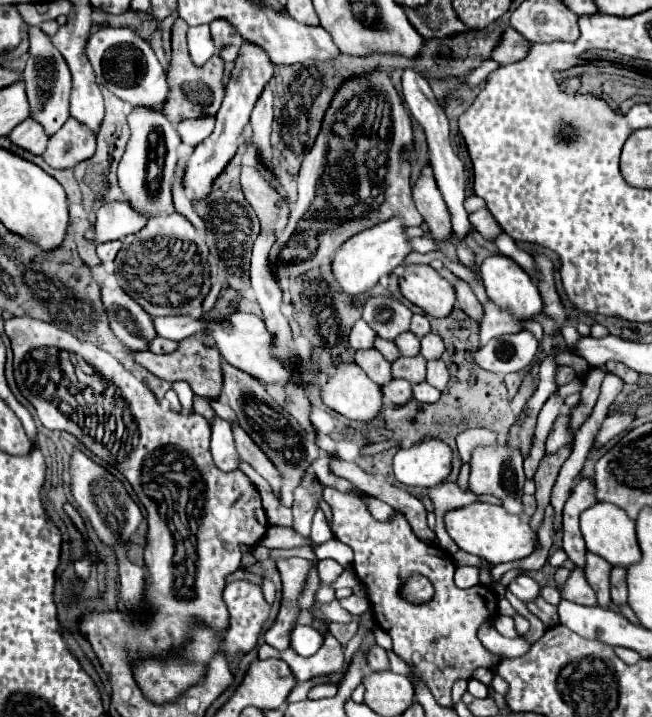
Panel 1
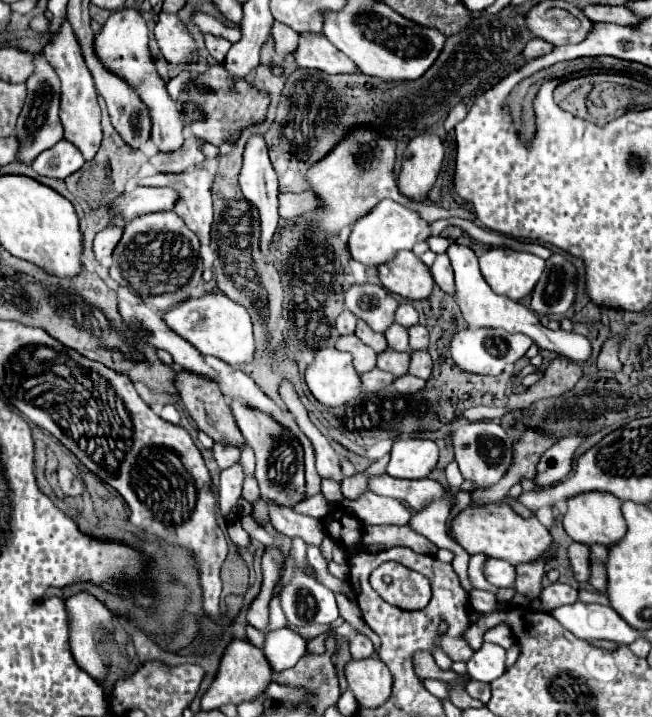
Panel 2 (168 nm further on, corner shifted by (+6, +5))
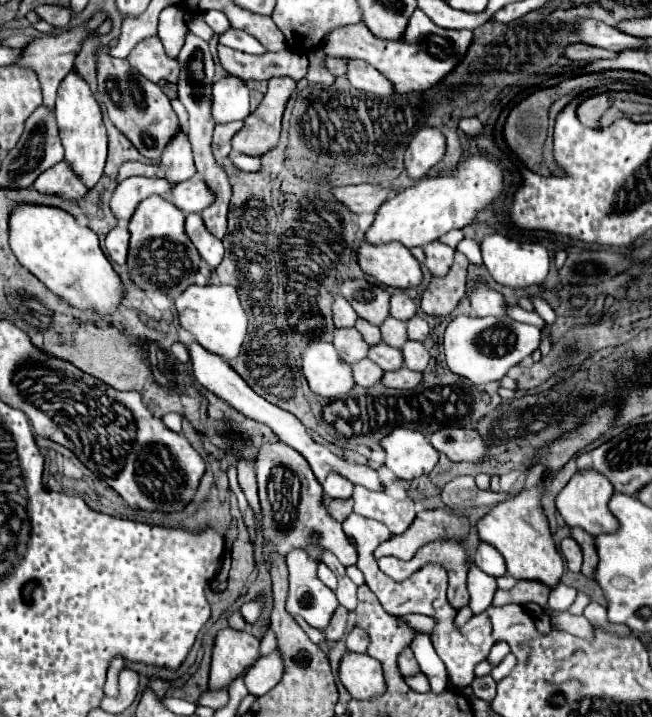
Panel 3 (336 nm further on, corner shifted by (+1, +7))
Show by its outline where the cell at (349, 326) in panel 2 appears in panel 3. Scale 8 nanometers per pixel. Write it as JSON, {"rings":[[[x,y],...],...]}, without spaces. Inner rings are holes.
{"rings":[[[342,295],[334,297],[332,317],[334,317],[336,327],[354,327],[356,319],[358,319],[358,315],[352,311],[352,305]]]}

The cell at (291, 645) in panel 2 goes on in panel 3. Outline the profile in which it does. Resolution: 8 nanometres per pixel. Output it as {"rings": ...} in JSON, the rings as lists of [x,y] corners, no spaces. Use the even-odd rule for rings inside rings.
{"rings":[[[272,651],[268,657],[256,661],[254,667],[248,669],[244,683],[250,695],[262,697],[266,695],[278,681],[282,679],[282,659],[278,651]]]}

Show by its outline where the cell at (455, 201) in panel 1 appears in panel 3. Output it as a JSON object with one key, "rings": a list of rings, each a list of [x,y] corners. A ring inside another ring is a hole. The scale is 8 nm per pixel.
{"rings":[[[474,281],[474,291],[470,297],[474,315],[478,317],[486,317],[486,315],[494,315],[494,317],[502,317],[506,315],[506,303],[502,293],[490,289],[488,285],[484,285],[482,281]]]}

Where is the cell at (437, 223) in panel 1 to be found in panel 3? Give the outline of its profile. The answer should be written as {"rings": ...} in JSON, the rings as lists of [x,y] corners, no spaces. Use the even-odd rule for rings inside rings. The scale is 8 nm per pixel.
{"rings":[[[422,127],[410,141],[404,163],[408,177],[418,181],[428,175],[428,171],[444,157],[446,137],[434,127]]]}

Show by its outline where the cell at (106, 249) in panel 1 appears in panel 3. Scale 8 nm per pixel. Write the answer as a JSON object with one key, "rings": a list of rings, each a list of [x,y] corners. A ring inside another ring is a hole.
{"rings":[[[114,227],[114,229],[106,235],[108,255],[110,255],[118,265],[124,265],[124,263],[126,263],[128,239],[130,239],[130,233],[128,233],[128,229],[124,229],[124,227]]]}

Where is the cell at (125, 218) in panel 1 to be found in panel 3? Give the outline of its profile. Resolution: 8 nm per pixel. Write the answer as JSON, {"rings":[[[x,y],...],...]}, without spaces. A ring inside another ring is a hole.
{"rings":[[[198,177],[176,185],[166,197],[184,213],[200,213],[216,199],[214,191],[204,183],[204,179]]]}

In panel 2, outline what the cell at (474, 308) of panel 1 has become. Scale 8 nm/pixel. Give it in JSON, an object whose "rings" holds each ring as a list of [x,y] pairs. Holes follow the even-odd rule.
{"rings":[[[437,255],[435,263],[431,265],[431,275],[433,275],[433,279],[437,281],[437,285],[439,285],[445,293],[449,293],[449,295],[453,297],[453,289],[455,289],[455,285],[453,285],[453,269],[451,269],[451,265],[449,265],[447,255]]]}

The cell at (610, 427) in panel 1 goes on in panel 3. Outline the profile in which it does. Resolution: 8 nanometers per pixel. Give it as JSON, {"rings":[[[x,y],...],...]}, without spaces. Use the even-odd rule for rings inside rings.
{"rings":[[[540,481],[532,489],[516,495],[514,499],[496,505],[484,519],[478,521],[478,533],[480,533],[482,541],[490,543],[492,547],[496,547],[502,553],[508,575],[512,575],[518,581],[520,579],[522,581],[540,581],[540,583],[548,585],[550,589],[554,589],[562,579],[564,559],[556,551],[552,533],[548,529],[548,521],[540,507],[540,497],[542,497],[544,489],[546,489],[546,483]]]}

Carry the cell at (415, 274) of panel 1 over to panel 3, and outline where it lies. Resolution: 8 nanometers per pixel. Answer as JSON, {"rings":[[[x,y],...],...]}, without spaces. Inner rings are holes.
{"rings":[[[362,243],[358,249],[358,265],[366,275],[372,275],[388,287],[408,289],[422,281],[416,257],[402,243],[386,243],[382,247]]]}

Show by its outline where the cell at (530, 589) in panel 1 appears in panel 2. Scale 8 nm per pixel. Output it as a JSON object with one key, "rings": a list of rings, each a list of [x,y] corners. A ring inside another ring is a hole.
{"rings":[[[487,559],[485,563],[485,577],[489,583],[493,583],[499,589],[507,589],[507,587],[515,587],[513,585],[513,577],[517,577],[517,571],[513,565],[509,565],[507,561],[501,559]]]}

